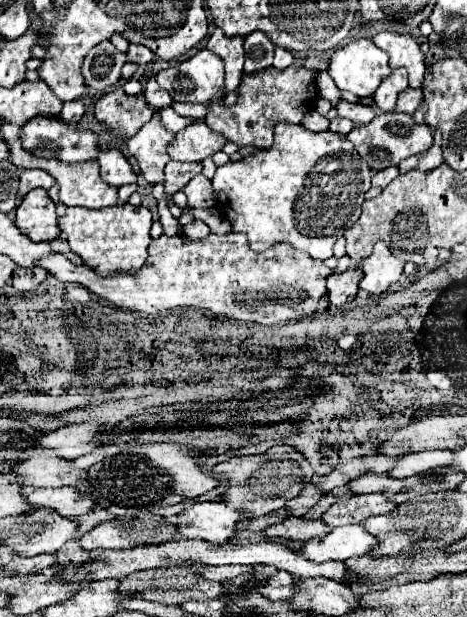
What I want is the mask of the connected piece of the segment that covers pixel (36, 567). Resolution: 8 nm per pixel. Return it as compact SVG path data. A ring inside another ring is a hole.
M37 555L31 559L31 571L41 571L41 569L47 569L47 567L53 567L57 565L57 557L55 555Z

